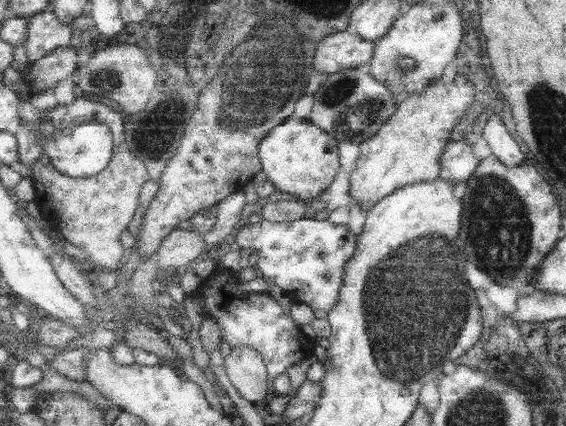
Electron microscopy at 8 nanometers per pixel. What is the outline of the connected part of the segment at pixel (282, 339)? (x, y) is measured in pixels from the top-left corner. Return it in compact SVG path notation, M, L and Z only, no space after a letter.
M220 253L218 259L211 259L216 261L213 274L203 282L200 292L192 295L204 317L217 323L222 344L229 345L231 349L249 347L259 353L266 365L269 391L272 391L275 377L287 373L289 367L314 355L313 339L295 326L290 314L268 293L241 291L237 274L221 265L221 257Z

